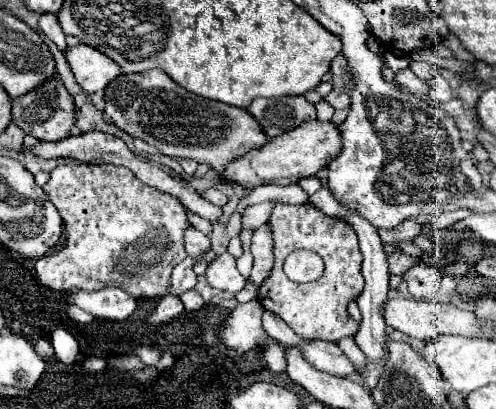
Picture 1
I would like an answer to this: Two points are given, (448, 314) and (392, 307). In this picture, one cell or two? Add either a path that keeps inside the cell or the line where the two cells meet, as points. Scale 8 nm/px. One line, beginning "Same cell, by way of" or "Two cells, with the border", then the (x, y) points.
Same cell, by way of (427, 309)

